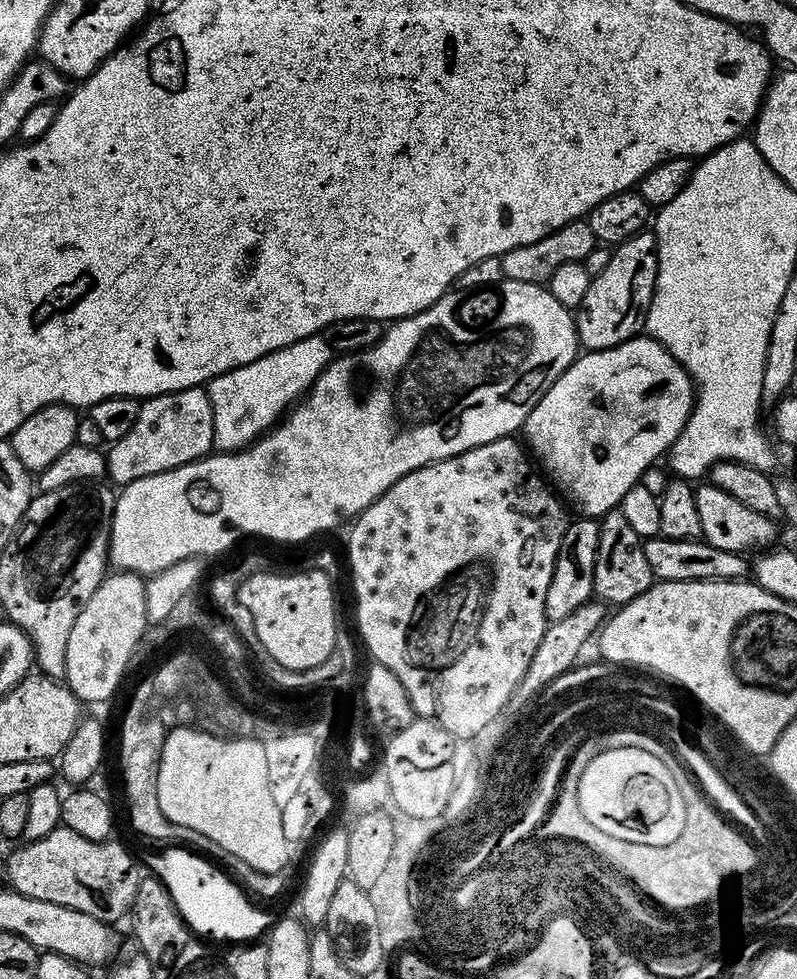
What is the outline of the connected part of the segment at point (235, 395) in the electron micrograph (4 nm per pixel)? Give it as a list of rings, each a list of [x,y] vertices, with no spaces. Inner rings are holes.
[[[323,335],[311,336],[208,381],[206,391],[213,410],[213,445],[221,452],[234,452],[260,439],[307,393],[318,374],[322,374],[322,370],[326,370],[333,359],[332,348],[325,342]]]

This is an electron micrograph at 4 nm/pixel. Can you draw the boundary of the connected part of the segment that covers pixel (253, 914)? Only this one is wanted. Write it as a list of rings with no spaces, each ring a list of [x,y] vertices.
[[[168,846],[163,851],[156,860],[155,875],[168,887],[180,917],[197,936],[212,942],[252,942],[271,929],[273,917],[255,908],[249,893],[227,871],[217,868],[211,859],[179,846]]]

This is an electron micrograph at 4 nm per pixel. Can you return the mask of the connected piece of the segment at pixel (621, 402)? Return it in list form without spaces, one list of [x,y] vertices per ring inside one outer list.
[[[641,334],[613,348],[577,355],[576,361],[556,379],[554,386],[546,390],[538,406],[530,410],[522,436],[538,464],[540,459],[543,475],[580,507],[579,515],[601,518],[608,511],[619,509],[622,498],[626,498],[626,490],[638,484],[643,471],[655,465],[672,447],[682,434],[695,402],[696,389],[688,371],[657,340]]]

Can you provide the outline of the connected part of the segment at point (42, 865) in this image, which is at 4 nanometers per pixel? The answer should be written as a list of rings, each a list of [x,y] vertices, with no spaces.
[[[66,827],[55,828],[50,834],[46,834],[46,838],[38,838],[37,840],[30,840],[21,843],[20,849],[17,852],[12,852],[8,856],[8,880],[10,883],[11,891],[20,892],[23,896],[29,896],[30,898],[38,898],[39,900],[45,900],[46,902],[54,902],[58,906],[70,906],[70,910],[82,910],[82,914],[90,914],[90,918],[98,918],[99,920],[107,920],[109,922],[117,922],[129,915],[132,910],[132,903],[134,898],[138,894],[138,886],[140,885],[140,878],[142,875],[142,869],[136,865],[136,860],[123,848],[120,844],[115,844],[115,839],[109,838],[107,840],[91,840],[90,838],[82,838],[82,834],[74,834],[74,830],[70,830]]]

